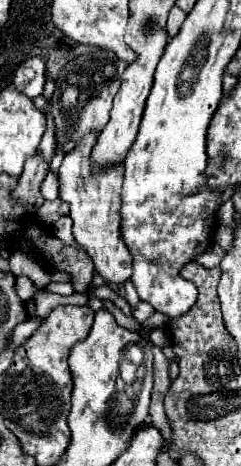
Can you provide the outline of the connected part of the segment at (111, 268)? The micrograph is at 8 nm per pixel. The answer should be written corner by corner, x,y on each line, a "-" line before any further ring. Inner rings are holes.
89,133
85,141
79,141
63,159
59,167
59,197
71,205
71,219
73,219
73,237
79,245
83,245
89,257
95,263
95,271
105,279
105,283
117,291
123,285
133,269
133,257
121,241
121,185
123,185
123,171
121,169
105,169
105,173
93,173
93,159
91,149
97,143
97,133

